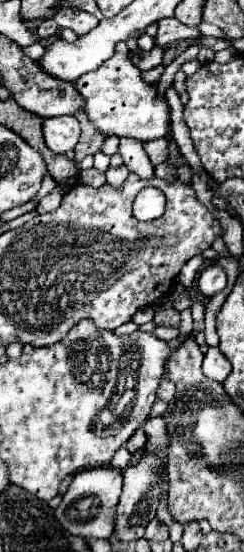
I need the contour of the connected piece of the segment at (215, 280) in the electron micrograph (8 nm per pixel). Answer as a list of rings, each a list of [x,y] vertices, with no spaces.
[[[213,262],[213,264],[207,264],[207,266],[199,272],[197,282],[199,282],[201,294],[203,294],[203,296],[211,296],[211,294],[217,294],[217,292],[221,292],[221,290],[225,288],[225,284],[227,284],[227,274],[225,274],[225,270],[223,270],[217,262]]]

